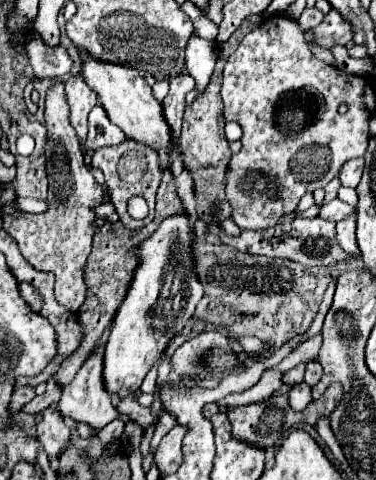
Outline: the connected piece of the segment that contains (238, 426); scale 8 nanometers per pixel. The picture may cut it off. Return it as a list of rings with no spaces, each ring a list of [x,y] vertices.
[[[332,384],[328,390],[326,390],[326,408],[324,410],[304,410],[304,412],[294,412],[288,404],[288,396],[286,394],[272,394],[268,396],[266,400],[262,402],[254,402],[254,404],[248,404],[248,406],[230,406],[228,408],[228,420],[232,424],[232,438],[236,440],[242,440],[242,442],[248,442],[252,444],[254,448],[260,448],[260,450],[266,450],[270,446],[276,446],[284,440],[284,434],[288,430],[292,430],[292,426],[304,422],[304,424],[310,424],[316,428],[316,422],[318,418],[322,416],[328,416],[328,412],[332,412],[338,402],[342,400],[342,388],[338,388],[336,384]]]

